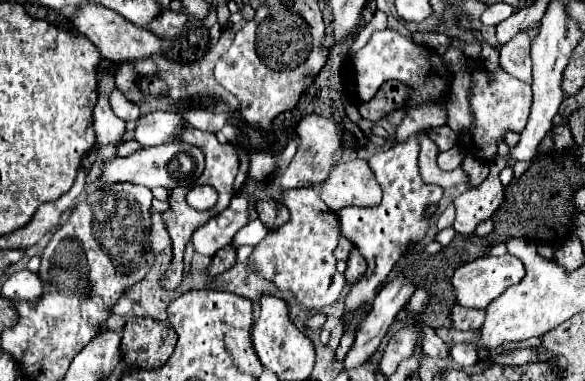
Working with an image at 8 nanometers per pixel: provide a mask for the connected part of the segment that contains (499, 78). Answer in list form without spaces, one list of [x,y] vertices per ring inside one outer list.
[[[475,70],[471,76],[471,108],[475,122],[469,128],[471,132],[471,154],[493,160],[497,154],[497,144],[503,140],[505,132],[521,132],[527,124],[529,108],[531,108],[531,86],[513,78],[505,70],[497,70],[485,76],[485,70]]]

